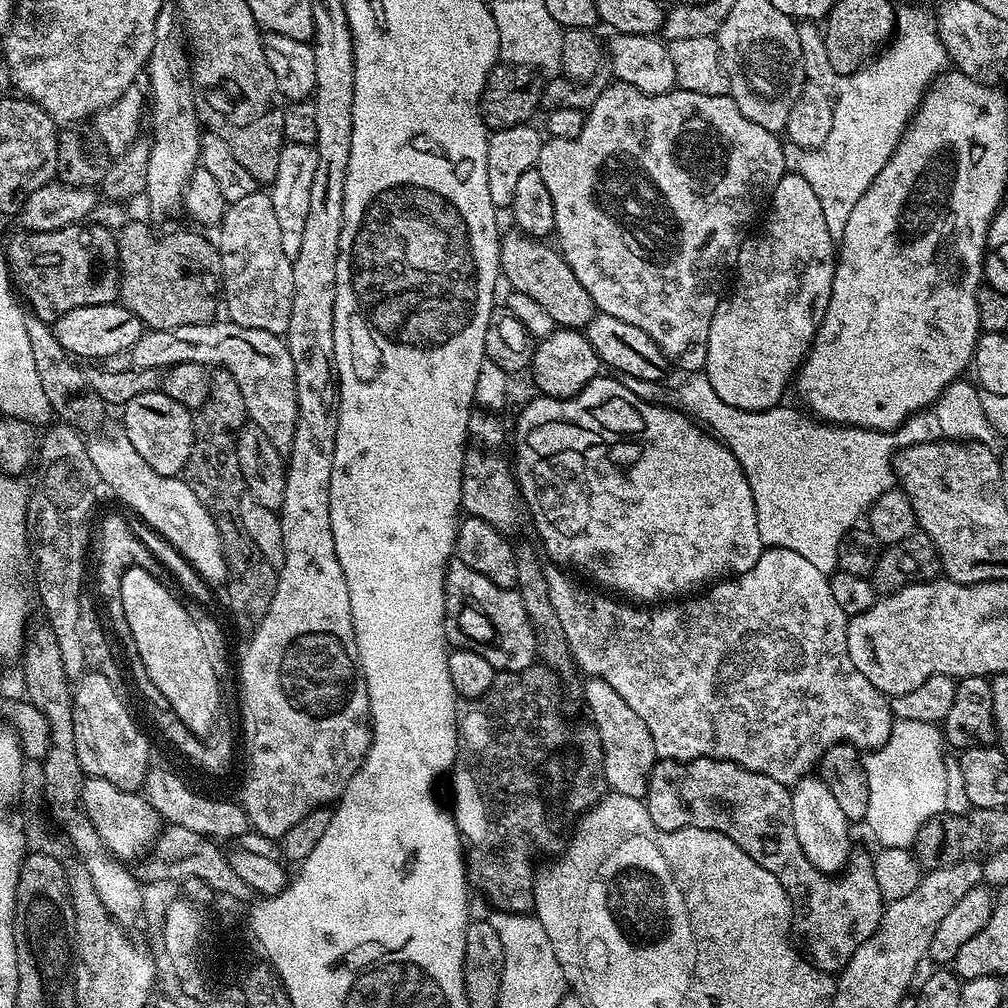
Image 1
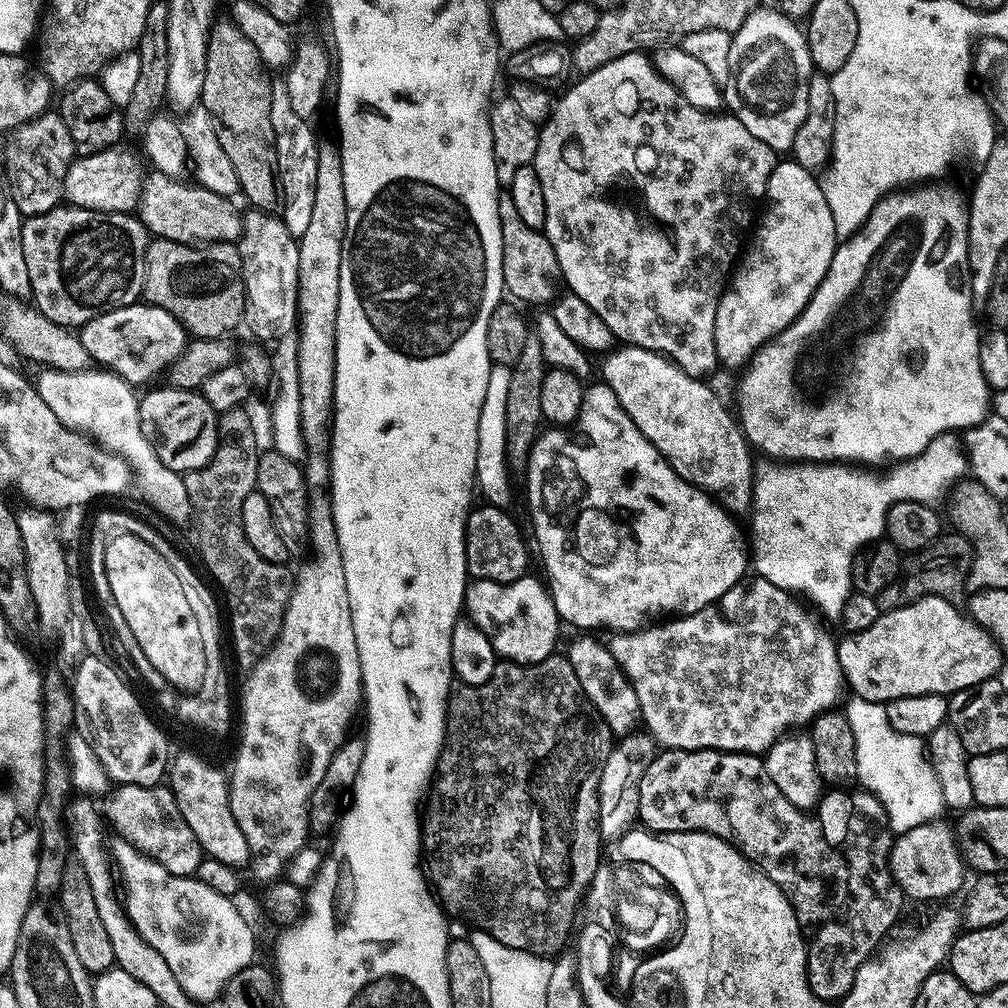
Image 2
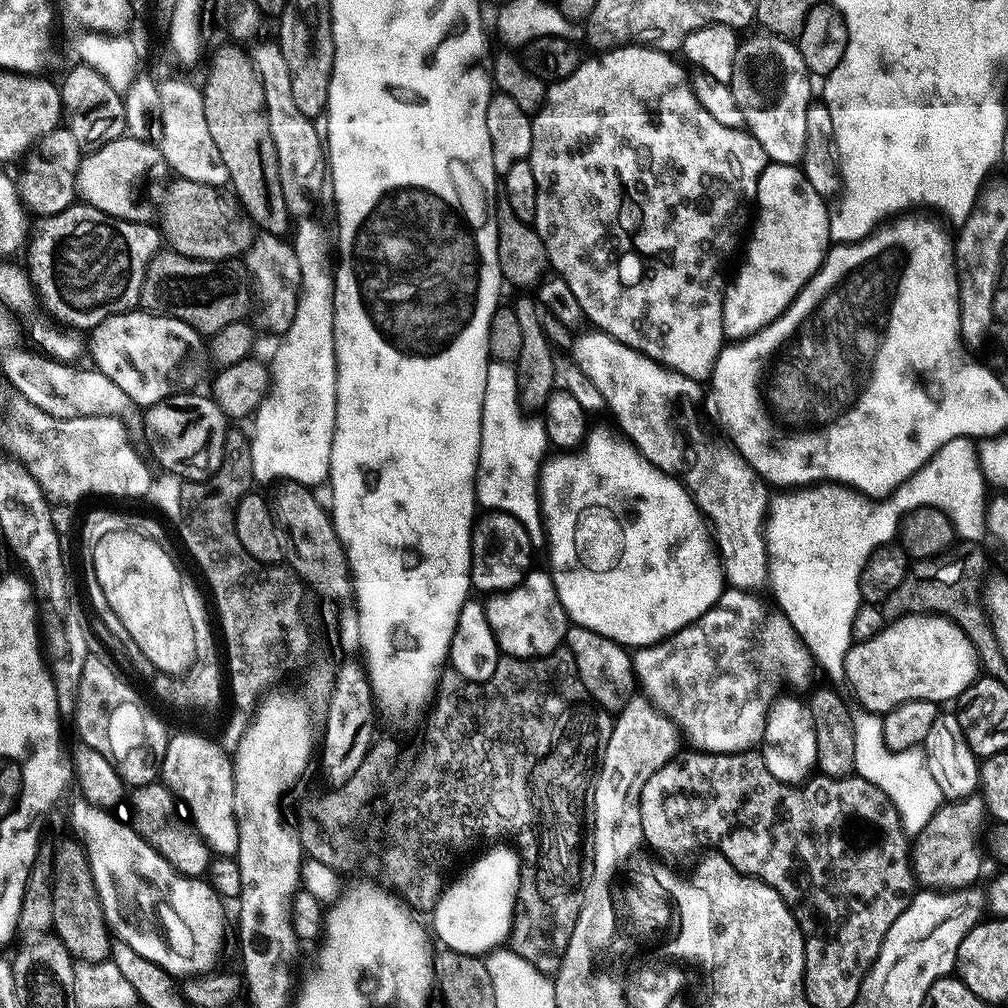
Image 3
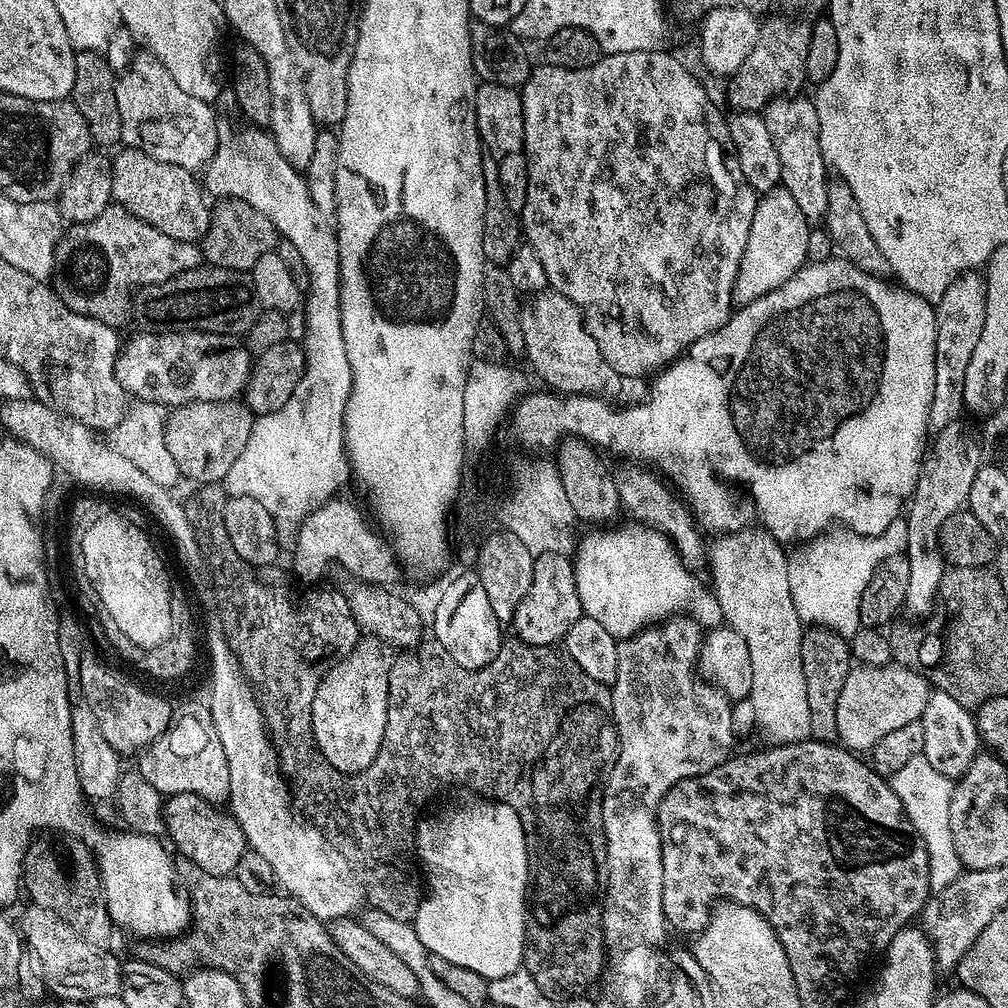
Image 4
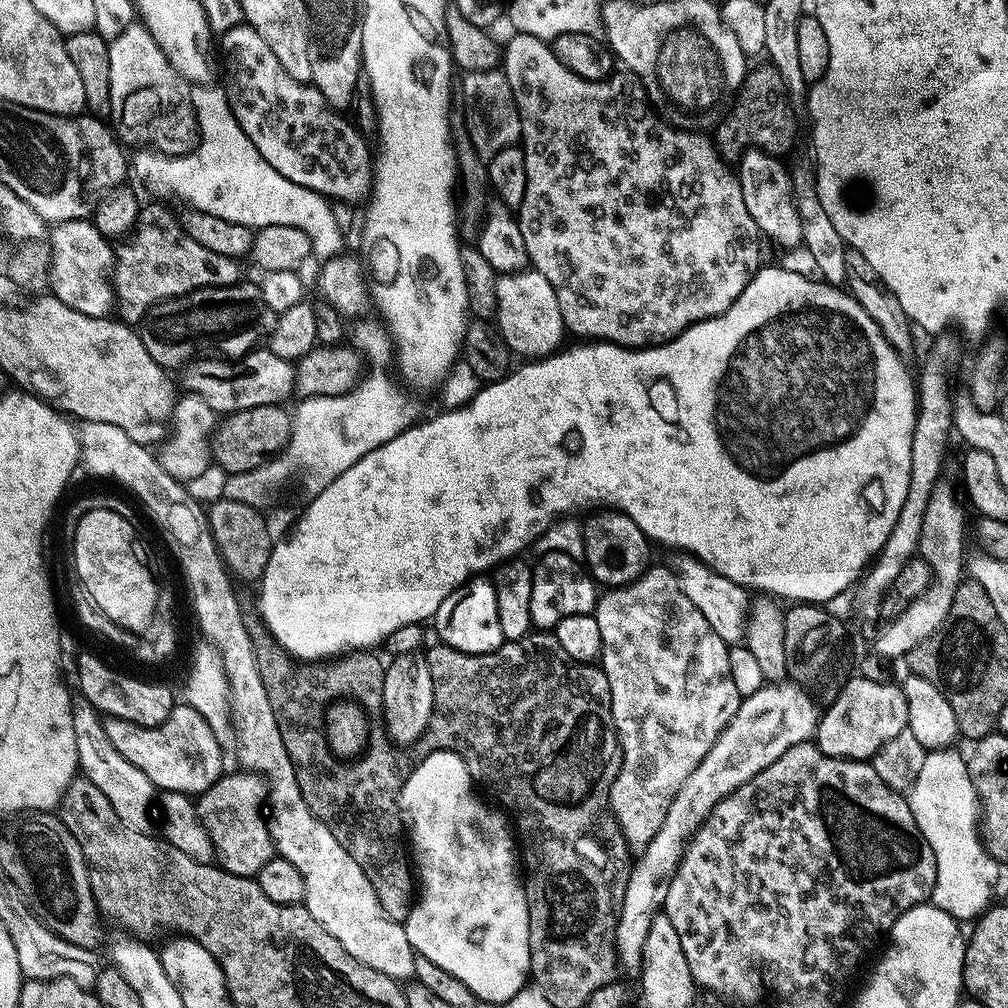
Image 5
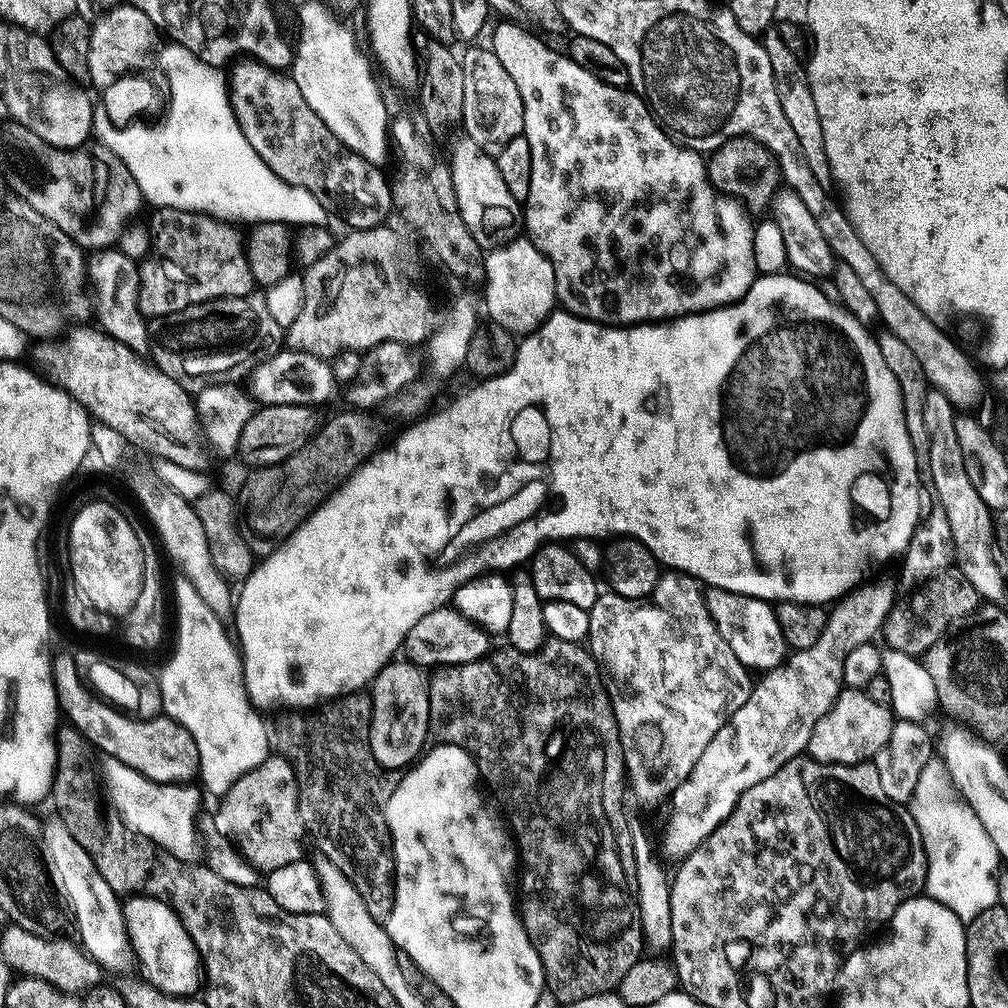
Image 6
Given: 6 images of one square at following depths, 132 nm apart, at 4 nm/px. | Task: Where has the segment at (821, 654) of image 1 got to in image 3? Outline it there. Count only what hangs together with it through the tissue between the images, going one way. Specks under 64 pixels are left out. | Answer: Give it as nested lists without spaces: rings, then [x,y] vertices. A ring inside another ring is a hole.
[[[729,587],[721,594],[718,603],[706,614],[702,614],[702,618],[698,618],[692,624],[688,624],[682,630],[678,630],[672,636],[667,636],[666,639],[660,640],[656,644],[649,644],[647,648],[637,648],[631,653],[632,668],[639,685],[641,682],[644,686],[642,688],[643,693],[665,716],[670,717],[676,723],[677,727],[686,735],[687,741],[689,738],[692,742],[691,747],[693,749],[702,752],[746,752],[763,741],[766,712],[762,704],[760,708],[760,656],[765,656],[768,660],[776,659],[777,666],[784,671],[785,678],[792,684],[802,683],[811,674],[812,668],[814,669],[814,661],[808,652],[808,648],[800,641],[800,636],[792,629],[783,612],[776,610],[773,611],[773,616],[768,616],[763,606],[752,596],[755,595],[752,595],[749,591]]]

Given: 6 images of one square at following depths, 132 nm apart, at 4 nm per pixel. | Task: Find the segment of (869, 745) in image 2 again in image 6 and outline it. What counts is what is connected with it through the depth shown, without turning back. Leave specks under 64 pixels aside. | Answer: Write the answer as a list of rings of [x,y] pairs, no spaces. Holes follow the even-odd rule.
[[[943,759],[926,762],[918,777],[918,786],[914,786],[910,811],[926,850],[928,869],[924,892],[942,902],[942,906],[954,910],[956,917],[965,922],[978,918],[982,910],[997,907],[996,878],[1002,868],[1000,855],[990,834],[986,834],[986,826],[982,826],[978,814],[960,795]]]

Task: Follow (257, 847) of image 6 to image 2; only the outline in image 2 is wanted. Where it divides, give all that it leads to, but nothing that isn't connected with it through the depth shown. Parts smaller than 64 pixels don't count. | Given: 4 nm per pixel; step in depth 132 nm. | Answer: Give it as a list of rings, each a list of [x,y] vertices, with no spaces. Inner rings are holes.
[[[116,784],[103,797],[102,816],[119,839],[132,844],[142,855],[164,866],[170,874],[195,877],[198,862],[202,859],[200,843],[198,838],[194,838],[194,830],[190,830],[186,818],[182,818],[182,810],[178,810],[171,787]]]

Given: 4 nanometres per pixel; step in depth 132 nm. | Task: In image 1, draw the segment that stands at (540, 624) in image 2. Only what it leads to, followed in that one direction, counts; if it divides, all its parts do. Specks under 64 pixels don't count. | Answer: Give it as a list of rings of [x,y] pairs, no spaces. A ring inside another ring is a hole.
[[[455,558],[448,561],[448,569],[444,571],[444,629],[449,645],[469,648],[482,654],[482,658],[486,658],[490,666],[501,672],[525,672],[529,666],[537,663],[538,628],[534,623],[534,616],[523,605],[517,589],[494,586],[490,578],[482,578],[478,570],[470,570],[466,562]]]

